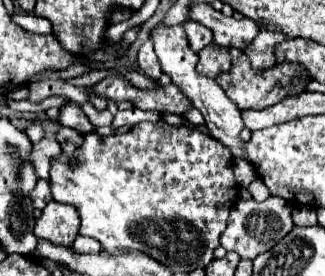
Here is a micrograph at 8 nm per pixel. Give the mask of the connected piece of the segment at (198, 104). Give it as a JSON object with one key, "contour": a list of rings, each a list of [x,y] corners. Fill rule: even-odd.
{"contour":[[[158,23],[152,31],[150,31],[150,39],[154,43],[154,51],[160,59],[162,71],[166,75],[172,77],[172,81],[176,83],[176,87],[180,87],[184,91],[184,95],[188,95],[188,99],[192,99],[192,105],[196,109],[200,109],[200,113],[206,119],[206,127],[210,131],[210,135],[214,139],[218,139],[222,145],[226,145],[234,157],[244,157],[242,151],[242,141],[238,139],[238,133],[242,131],[244,123],[240,117],[240,109],[236,107],[236,103],[232,103],[232,99],[228,99],[228,95],[224,95],[224,89],[214,81],[214,79],[206,79],[196,75],[196,63],[198,63],[198,55],[190,49],[188,45],[188,37],[182,25],[164,25]]]}

